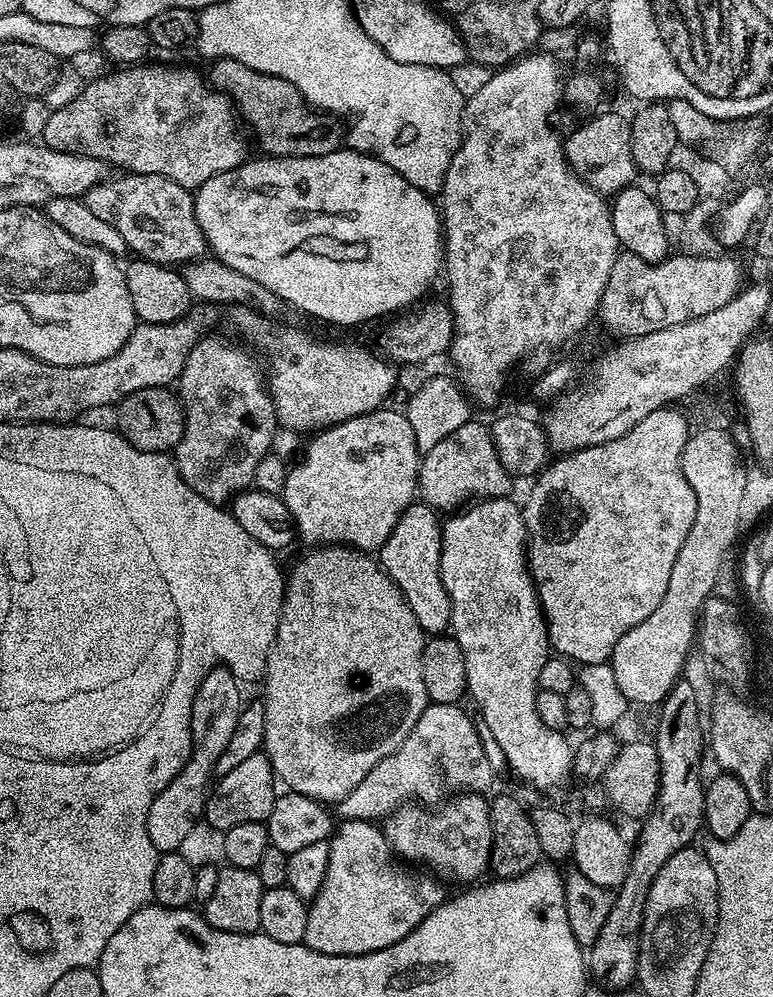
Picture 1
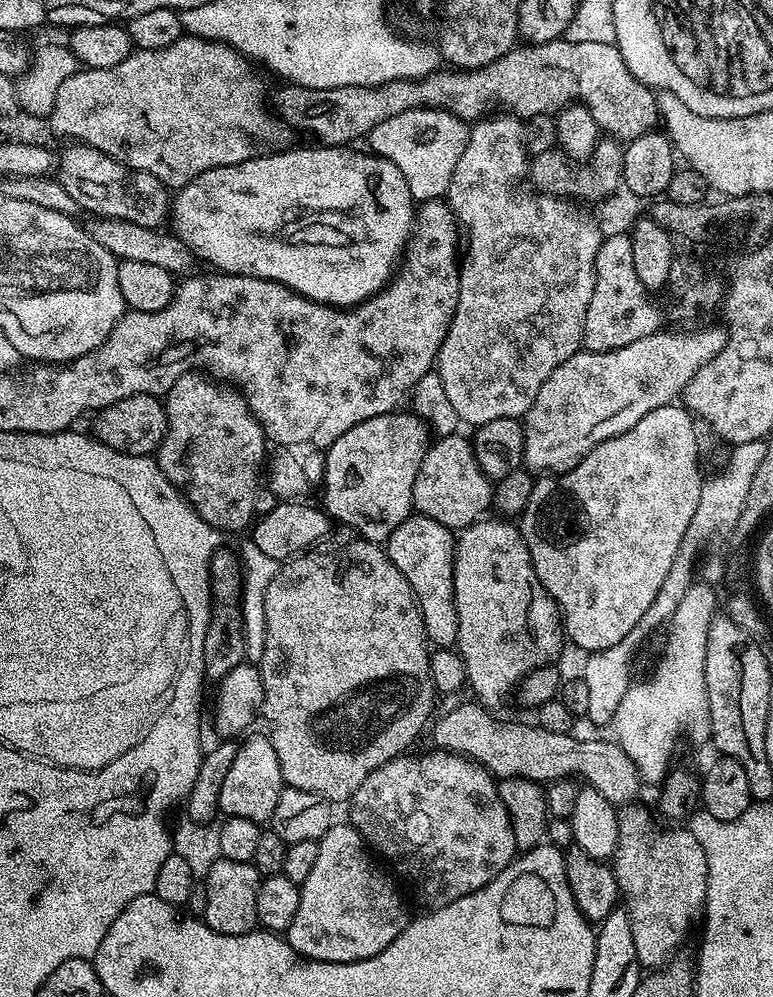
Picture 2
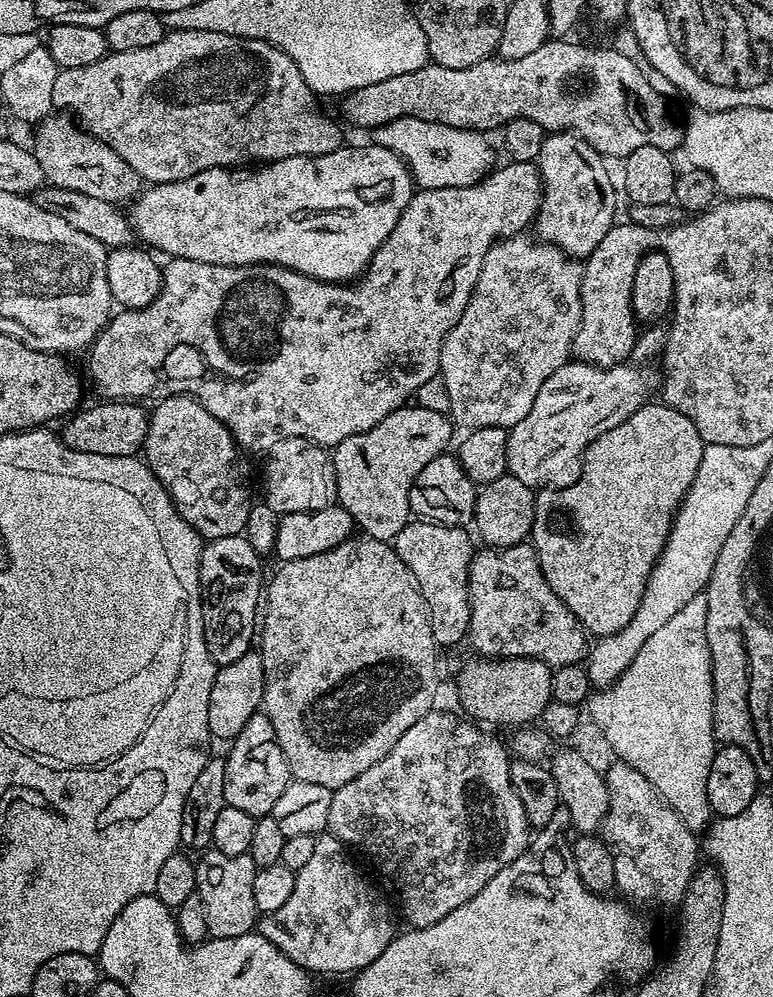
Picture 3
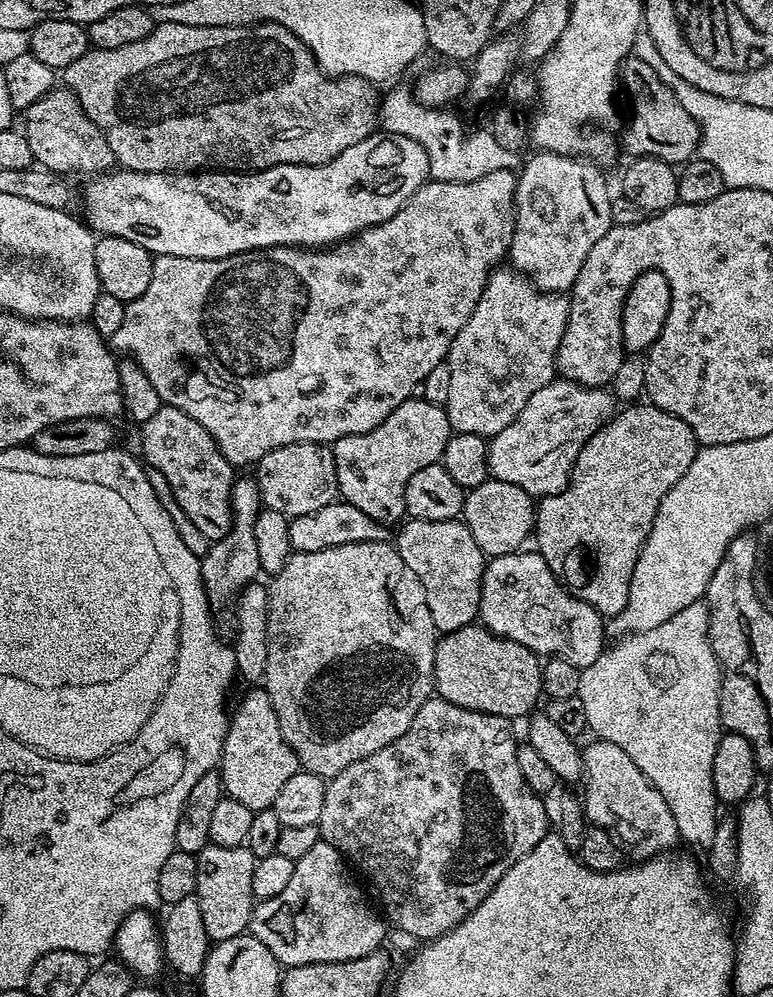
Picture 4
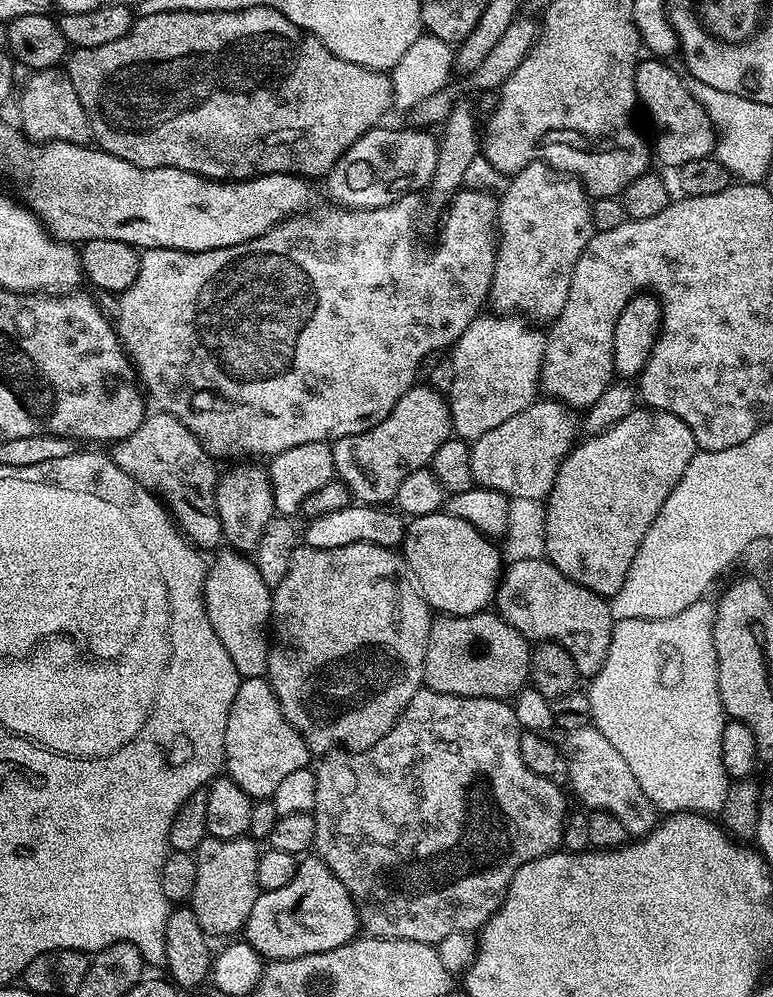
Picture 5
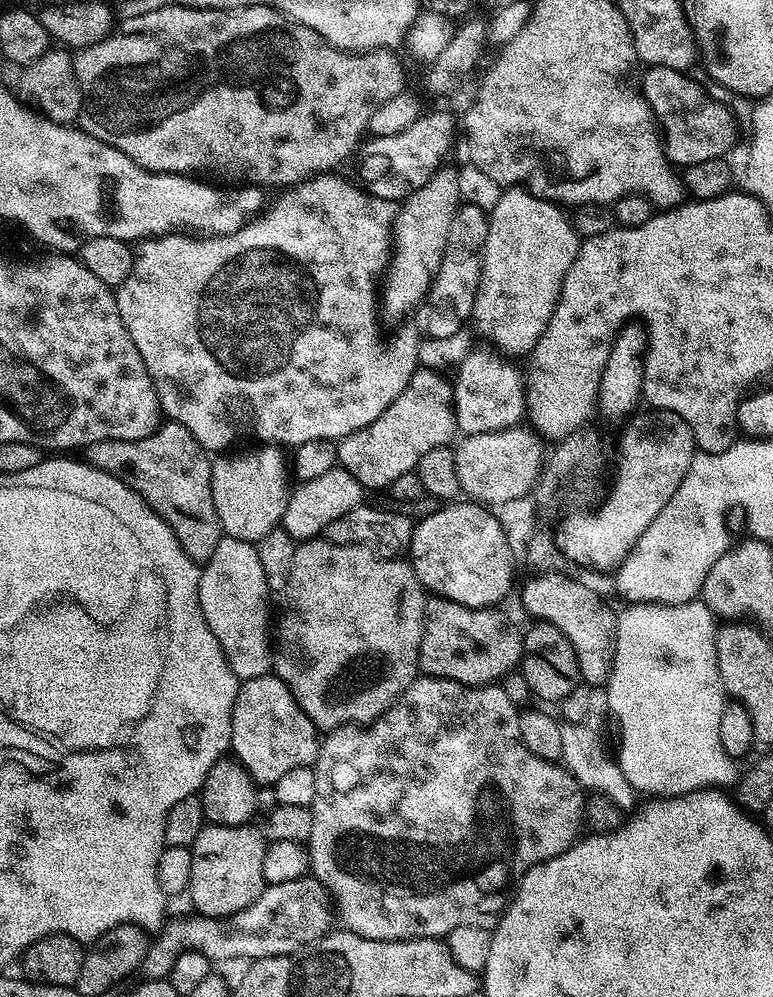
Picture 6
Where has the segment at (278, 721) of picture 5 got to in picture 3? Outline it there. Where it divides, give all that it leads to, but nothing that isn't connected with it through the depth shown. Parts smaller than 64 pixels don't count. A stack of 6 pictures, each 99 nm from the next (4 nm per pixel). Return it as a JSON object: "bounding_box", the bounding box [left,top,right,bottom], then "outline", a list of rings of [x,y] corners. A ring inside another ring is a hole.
{"bounding_box":[224,711,293,816],"outline":[[[258,711],[242,726],[242,734],[238,734],[230,742],[232,748],[226,755],[226,790],[224,803],[234,810],[246,810],[246,814],[267,816],[272,811],[274,802],[278,802],[282,790],[286,790],[289,780],[293,779],[288,769],[286,754],[282,754],[282,746],[278,746],[274,726],[268,715]]]}

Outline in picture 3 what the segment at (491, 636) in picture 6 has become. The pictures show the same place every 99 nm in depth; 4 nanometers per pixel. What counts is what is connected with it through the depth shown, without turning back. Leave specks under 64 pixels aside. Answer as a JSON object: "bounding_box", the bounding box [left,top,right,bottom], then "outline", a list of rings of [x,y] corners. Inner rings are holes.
{"bounding_box":[456,656,553,726],"outline":[[[506,656],[468,660],[456,676],[460,704],[473,721],[492,724],[528,726],[539,721],[542,710],[552,701],[553,669],[534,656]]]}

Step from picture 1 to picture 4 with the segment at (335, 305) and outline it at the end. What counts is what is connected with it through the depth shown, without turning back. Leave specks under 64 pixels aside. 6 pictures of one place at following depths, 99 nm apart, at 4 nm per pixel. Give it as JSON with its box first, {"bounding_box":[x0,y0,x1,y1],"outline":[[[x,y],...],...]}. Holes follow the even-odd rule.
{"bounding_box":[84,131,429,260],"outline":[[[381,131],[379,134],[367,136],[362,142],[342,150],[338,158],[325,164],[279,164],[273,168],[262,168],[251,172],[222,172],[219,170],[197,170],[194,172],[129,172],[127,170],[109,170],[97,175],[84,188],[84,208],[88,211],[86,224],[93,233],[100,236],[117,236],[130,238],[130,242],[138,242],[153,257],[173,256],[174,258],[198,258],[213,260],[226,258],[239,252],[253,252],[255,248],[277,248],[280,244],[299,246],[301,248],[319,249],[347,241],[365,228],[386,222],[412,195],[429,179],[428,158],[426,150],[418,142],[404,137],[402,133]]]}

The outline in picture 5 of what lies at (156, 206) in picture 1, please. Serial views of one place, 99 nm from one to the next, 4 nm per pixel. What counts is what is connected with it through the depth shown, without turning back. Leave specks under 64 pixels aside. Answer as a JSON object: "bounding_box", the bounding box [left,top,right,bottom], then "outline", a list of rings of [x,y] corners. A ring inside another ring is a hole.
{"bounding_box":[20,67,93,144],"outline":[[[63,67],[42,68],[33,71],[23,81],[24,89],[20,92],[20,124],[25,136],[33,142],[61,140],[71,144],[88,144],[93,139],[92,127],[74,94],[74,82],[70,82]]]}

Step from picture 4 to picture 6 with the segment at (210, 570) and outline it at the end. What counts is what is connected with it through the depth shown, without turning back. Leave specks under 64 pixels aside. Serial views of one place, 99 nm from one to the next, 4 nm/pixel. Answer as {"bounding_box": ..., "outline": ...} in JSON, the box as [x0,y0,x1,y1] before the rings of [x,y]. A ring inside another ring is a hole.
{"bounding_box":[212,446,290,540],"outline":[[[256,446],[260,448],[248,448],[245,452],[229,451],[220,454],[212,460],[212,493],[214,494],[214,510],[218,510],[220,527],[223,535],[251,540],[261,540],[270,530],[274,530],[281,523],[283,511],[290,493],[288,486],[288,472],[290,476],[290,464],[279,447]]]}

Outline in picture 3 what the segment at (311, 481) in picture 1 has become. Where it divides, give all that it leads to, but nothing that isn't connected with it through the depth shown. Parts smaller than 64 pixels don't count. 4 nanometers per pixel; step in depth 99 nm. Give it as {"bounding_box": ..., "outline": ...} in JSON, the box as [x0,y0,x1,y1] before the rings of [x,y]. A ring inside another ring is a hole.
{"bounding_box":[331,406,453,542],"outline":[[[401,406],[370,430],[354,434],[331,449],[339,507],[351,514],[365,537],[392,542],[408,525],[410,486],[422,474],[426,462],[445,455],[444,447],[452,440],[452,428],[453,421],[443,412]]]}

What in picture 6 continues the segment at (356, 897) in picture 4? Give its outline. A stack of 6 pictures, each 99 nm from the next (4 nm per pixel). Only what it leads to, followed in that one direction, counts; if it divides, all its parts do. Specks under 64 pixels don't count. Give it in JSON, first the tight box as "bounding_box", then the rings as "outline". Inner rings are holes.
{"bounding_box":[139,875,334,980],"outline":[[[311,875],[294,882],[267,885],[264,893],[254,903],[238,910],[232,916],[191,915],[184,916],[181,920],[169,919],[155,933],[146,950],[146,958],[142,958],[140,963],[139,975],[144,980],[163,980],[171,977],[174,962],[178,962],[178,958],[187,952],[197,952],[213,962],[251,962],[267,956],[284,956],[302,946],[313,944],[321,936],[328,935],[334,924],[328,889],[323,888],[320,881]]]}

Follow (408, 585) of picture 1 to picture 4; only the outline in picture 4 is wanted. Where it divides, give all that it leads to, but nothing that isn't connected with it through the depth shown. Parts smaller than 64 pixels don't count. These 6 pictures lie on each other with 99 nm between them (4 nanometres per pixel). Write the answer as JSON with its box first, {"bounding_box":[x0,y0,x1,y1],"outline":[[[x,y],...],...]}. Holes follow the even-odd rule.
{"bounding_box":[394,519,486,633],"outline":[[[459,519],[414,520],[399,525],[394,547],[402,562],[418,574],[418,582],[426,590],[426,606],[434,618],[437,633],[453,632],[473,623],[480,616],[480,591],[484,585],[486,555],[474,542],[470,530]]]}

